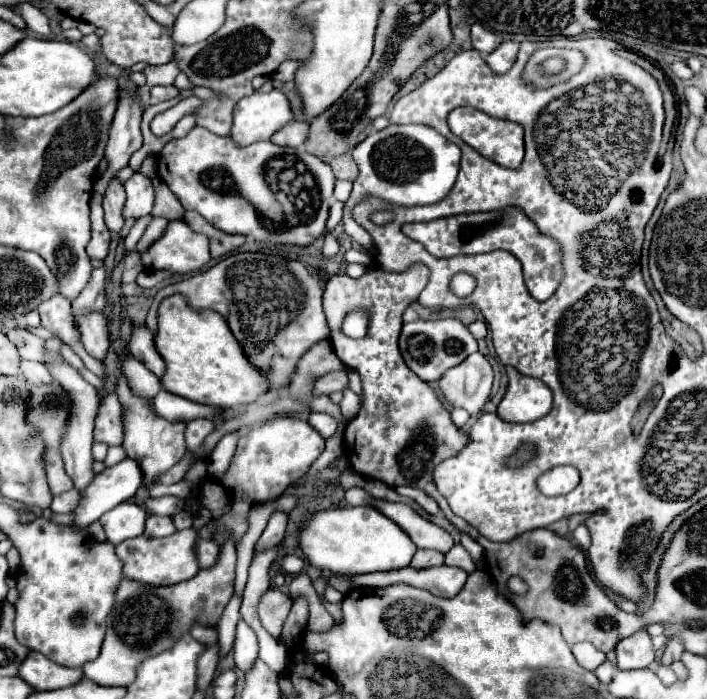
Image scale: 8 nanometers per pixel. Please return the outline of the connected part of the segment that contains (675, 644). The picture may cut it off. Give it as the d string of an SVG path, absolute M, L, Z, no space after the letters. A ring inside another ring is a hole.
M676 637L676 639L670 639L670 641L666 643L666 649L664 649L664 657L662 657L662 665L670 665L672 661L680 659L682 651L684 651L684 645L682 645L682 641L680 641L678 637Z

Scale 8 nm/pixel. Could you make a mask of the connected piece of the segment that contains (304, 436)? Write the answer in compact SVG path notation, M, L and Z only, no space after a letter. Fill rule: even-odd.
M278 415L272 421L252 427L246 435L238 439L238 447L230 467L216 483L230 491L232 497L252 497L252 503L256 505L268 503L278 499L288 489L288 485L302 479L322 451L324 437L316 433L316 429L308 425L308 421L290 415Z

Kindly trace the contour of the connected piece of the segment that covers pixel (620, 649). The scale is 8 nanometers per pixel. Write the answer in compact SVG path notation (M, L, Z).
M638 631L616 645L620 669L646 669L654 663L652 639L646 631Z

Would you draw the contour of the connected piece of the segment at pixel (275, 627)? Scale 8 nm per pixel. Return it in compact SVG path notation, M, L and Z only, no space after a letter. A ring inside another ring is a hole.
M270 587L268 593L264 593L258 603L258 617L264 625L264 629L270 631L274 637L278 637L280 627L286 621L290 607L292 607L292 599L286 593L282 593L280 589Z

